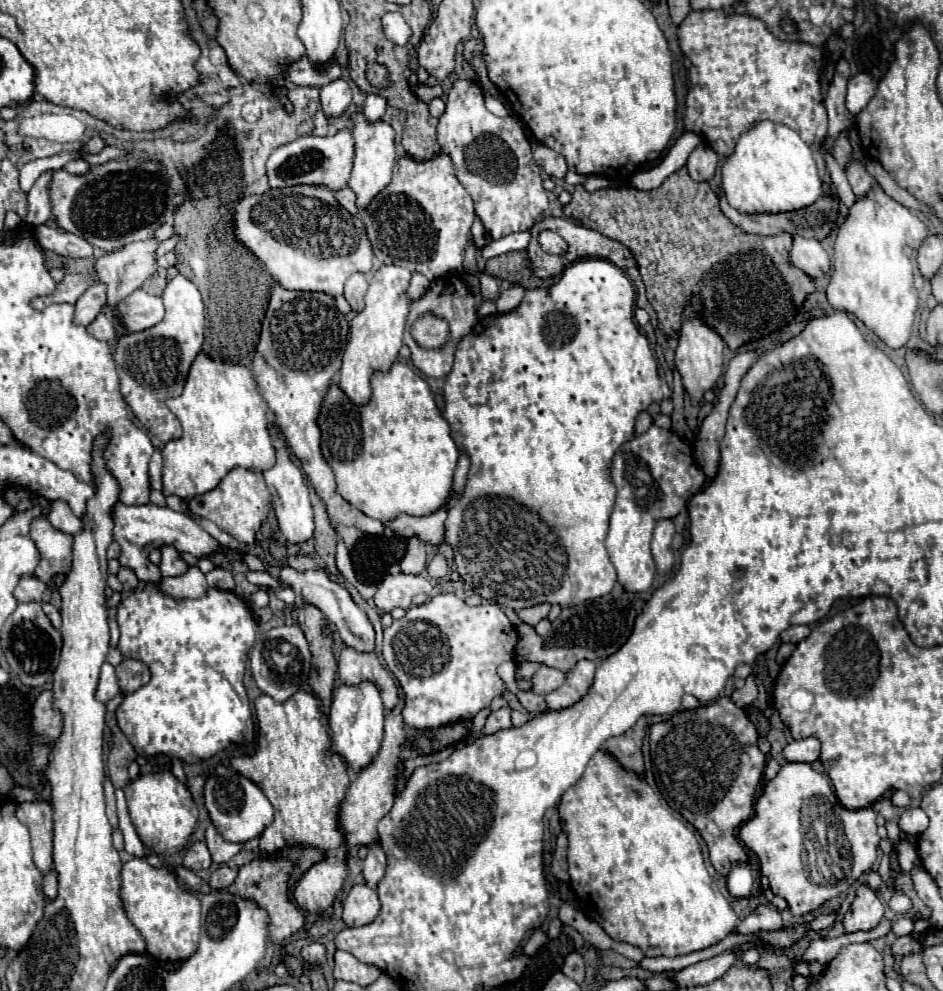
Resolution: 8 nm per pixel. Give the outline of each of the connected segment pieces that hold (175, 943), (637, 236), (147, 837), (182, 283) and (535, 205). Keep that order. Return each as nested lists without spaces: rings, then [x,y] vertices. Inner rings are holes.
[[[134,857],[122,867],[120,897],[128,919],[146,939],[146,951],[152,957],[162,961],[180,961],[194,953],[200,933],[200,903],[184,893],[170,873],[154,869],[146,859]]]
[[[686,167],[670,175],[658,189],[652,191],[624,187],[600,189],[590,195],[584,191],[584,187],[576,187],[576,193],[572,195],[570,205],[564,207],[564,213],[574,221],[578,219],[584,227],[594,229],[614,241],[620,241],[632,251],[642,281],[646,285],[646,297],[658,313],[658,327],[670,337],[676,337],[680,333],[682,309],[686,307],[690,293],[700,293],[704,305],[702,315],[706,317],[706,323],[722,335],[724,343],[728,343],[730,349],[738,349],[748,341],[760,339],[788,325],[796,315],[796,309],[802,305],[804,297],[814,291],[812,279],[788,261],[792,245],[790,233],[764,237],[750,235],[738,229],[720,211],[716,193],[710,189],[710,185],[706,181],[694,181],[688,175]]]
[[[170,771],[146,773],[130,781],[124,787],[124,793],[132,825],[136,827],[136,833],[146,849],[156,855],[170,855],[186,845],[198,821],[198,809],[186,783],[176,779]]]
[[[180,273],[168,281],[162,299],[166,307],[166,317],[162,323],[142,333],[122,335],[116,339],[112,347],[114,347],[116,371],[120,377],[120,387],[126,403],[140,419],[140,423],[146,427],[146,431],[158,437],[162,443],[166,443],[170,439],[178,439],[182,435],[182,429],[176,415],[166,407],[164,399],[182,393],[182,385],[186,381],[188,369],[194,357],[198,355],[198,351],[202,349],[206,317],[204,317],[204,303],[198,287]]]
[[[454,81],[446,111],[438,119],[438,143],[442,153],[452,159],[458,181],[474,199],[476,217],[492,239],[520,233],[548,209],[548,197],[542,187],[540,167],[532,159],[530,141],[516,117],[500,119],[484,107],[484,95],[474,81]]]

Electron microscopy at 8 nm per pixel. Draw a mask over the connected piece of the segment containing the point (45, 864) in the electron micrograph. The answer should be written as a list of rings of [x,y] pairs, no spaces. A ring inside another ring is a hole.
[[[20,803],[16,817],[30,829],[34,865],[42,875],[54,869],[52,865],[52,805],[50,803]]]

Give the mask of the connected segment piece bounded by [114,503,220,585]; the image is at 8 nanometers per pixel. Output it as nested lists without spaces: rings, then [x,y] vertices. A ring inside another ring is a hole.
[[[118,503],[118,509],[114,509],[114,523],[116,523],[114,539],[122,547],[122,557],[120,557],[122,567],[134,569],[140,581],[152,583],[152,585],[156,585],[161,580],[159,567],[148,561],[148,553],[152,549],[162,547],[162,545],[172,545],[178,551],[186,551],[196,557],[206,557],[220,547],[220,543],[214,537],[210,537],[206,531],[202,531],[190,517],[176,513],[168,507],[156,507],[156,505],[128,507],[128,505]]]

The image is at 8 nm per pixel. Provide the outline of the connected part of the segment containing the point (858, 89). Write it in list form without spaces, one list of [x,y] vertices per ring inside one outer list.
[[[858,73],[848,81],[848,93],[846,93],[846,109],[852,115],[858,115],[866,103],[870,101],[870,97],[876,91],[876,83],[872,81],[872,77],[866,77],[866,73]]]

